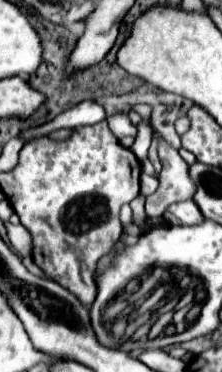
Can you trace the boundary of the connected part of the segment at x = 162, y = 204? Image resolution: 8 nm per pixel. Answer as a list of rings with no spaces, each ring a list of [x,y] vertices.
[[[161,142],[159,156],[163,162],[163,170],[159,176],[157,192],[147,196],[147,204],[145,204],[147,218],[159,218],[163,216],[165,208],[171,206],[173,202],[193,198],[195,194],[195,182],[191,182],[189,178],[189,166],[179,156],[179,152],[167,146],[165,142]]]

